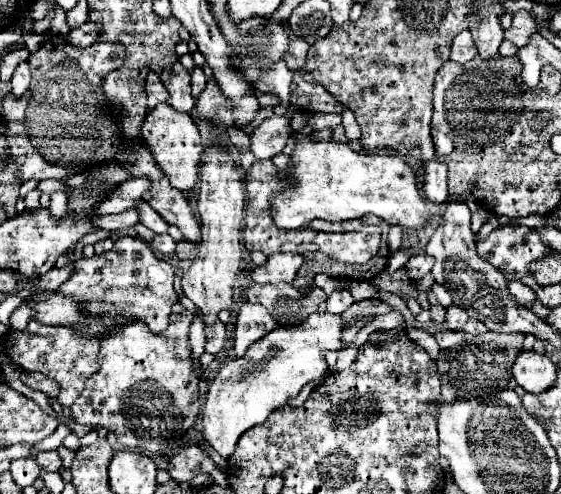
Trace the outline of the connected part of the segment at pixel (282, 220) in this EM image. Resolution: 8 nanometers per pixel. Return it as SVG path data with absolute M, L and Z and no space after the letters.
M309 136L299 138L293 158L293 170L289 178L297 182L295 188L273 198L271 210L279 228L303 228L311 220L319 218L325 222L345 222L375 214L389 226L401 226L403 230L421 230L431 220L431 202L417 188L415 170L395 154L357 154L341 142L313 142Z

